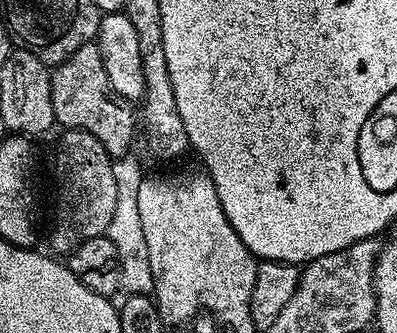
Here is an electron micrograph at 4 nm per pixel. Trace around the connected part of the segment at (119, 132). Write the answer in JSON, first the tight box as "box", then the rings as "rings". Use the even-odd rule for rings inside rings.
{"box":[50,42,138,158],"rings":[[[95,42],[82,46],[68,60],[55,65],[51,69],[52,85],[50,86],[50,98],[54,102],[54,114],[56,124],[64,130],[75,130],[78,132],[89,132],[102,142],[102,146],[113,158],[129,155],[132,139],[138,136],[138,116],[132,113],[133,105],[123,100],[110,86],[110,78],[106,78],[106,66],[102,64],[102,54]]]}

